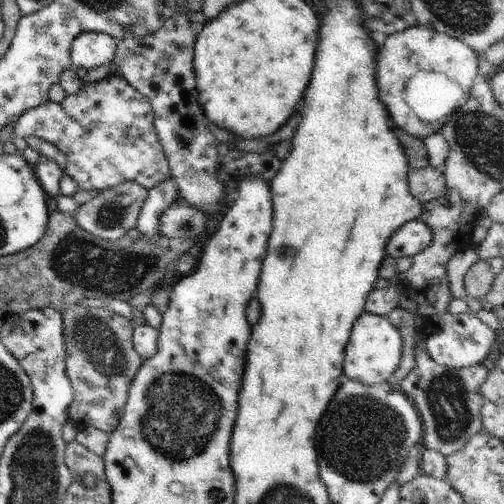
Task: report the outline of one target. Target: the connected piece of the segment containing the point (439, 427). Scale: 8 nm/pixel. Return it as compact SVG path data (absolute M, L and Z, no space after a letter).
M423 340L414 347L416 365L399 382L398 388L408 396L419 416L422 416L424 446L447 457L460 450L483 429L481 408L485 398L480 392L480 386L490 371L482 363L459 369L438 364L430 358Z

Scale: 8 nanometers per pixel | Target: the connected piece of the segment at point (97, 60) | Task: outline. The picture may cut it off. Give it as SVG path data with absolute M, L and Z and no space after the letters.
M98 31L77 36L71 44L71 64L74 68L98 68L114 60L118 39Z

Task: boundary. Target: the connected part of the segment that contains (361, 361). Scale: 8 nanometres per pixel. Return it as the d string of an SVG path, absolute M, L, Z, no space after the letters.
M362 314L356 320L356 326L352 330L350 342L346 346L344 354L344 374L348 378L357 380L365 385L379 385L386 382L394 371L400 366L402 356L401 332L391 323L387 316Z

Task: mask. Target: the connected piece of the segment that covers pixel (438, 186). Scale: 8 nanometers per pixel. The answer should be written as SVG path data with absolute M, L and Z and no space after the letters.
M441 167L414 169L408 174L409 191L416 200L427 203L439 199L446 190L444 173Z

